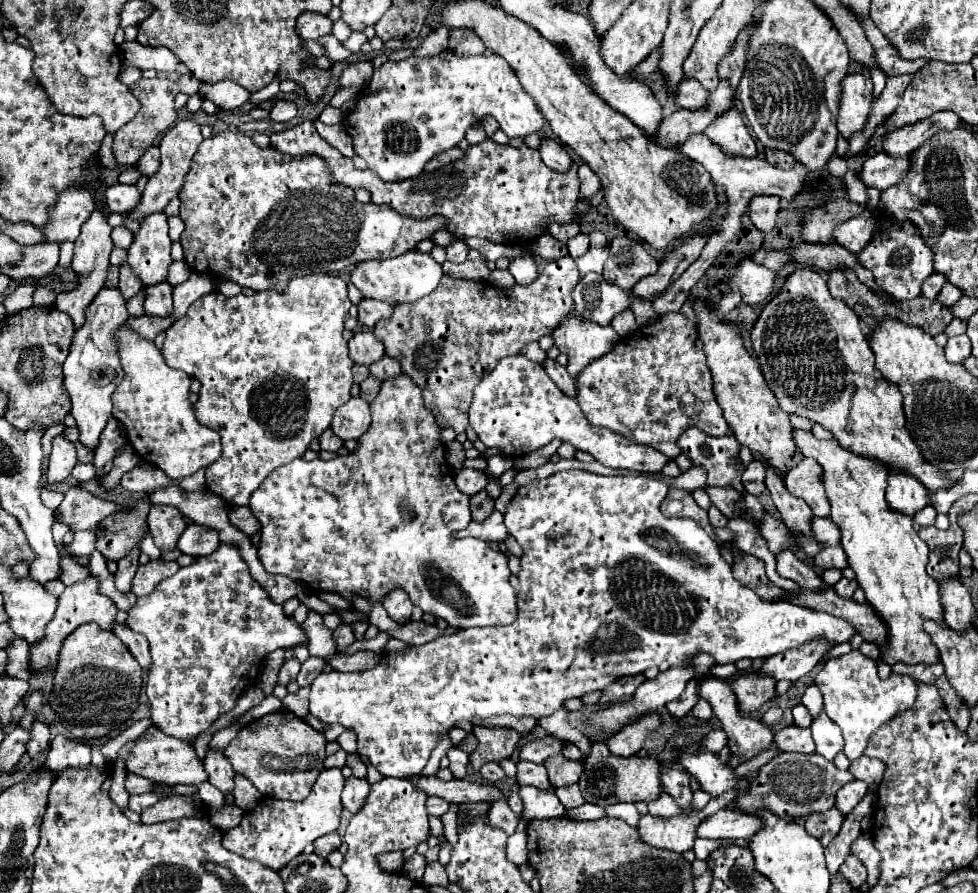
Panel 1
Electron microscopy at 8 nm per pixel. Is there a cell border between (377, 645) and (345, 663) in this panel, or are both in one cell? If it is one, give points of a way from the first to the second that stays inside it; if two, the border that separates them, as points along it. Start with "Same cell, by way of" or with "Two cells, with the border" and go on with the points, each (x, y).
Two cells, with the border (339, 653), (341, 655), (352, 655), (356, 652), (361, 651), (372, 651), (376, 654), (383, 653)

